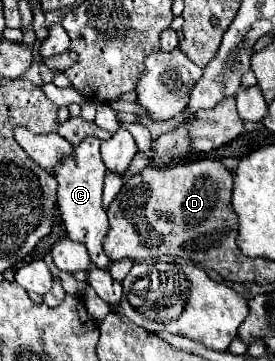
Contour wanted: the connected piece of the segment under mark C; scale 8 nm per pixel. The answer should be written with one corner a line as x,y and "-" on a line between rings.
85,138
79,146
75,146
73,156
67,156
65,162
59,166
55,178
59,182
57,192
57,206
61,210
63,224
67,228
69,238
79,240
87,246
89,258
95,266
109,270
111,258
103,250
103,240
109,232
109,218
103,208
103,178
105,178
105,162
99,154
99,140
97,138

